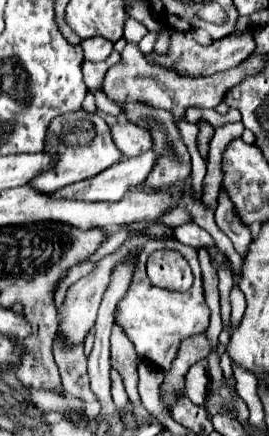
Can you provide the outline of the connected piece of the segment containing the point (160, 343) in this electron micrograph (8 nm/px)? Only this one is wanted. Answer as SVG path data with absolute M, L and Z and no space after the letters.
M175 238L163 240L163 248L179 250L187 260L193 270L195 282L187 292L173 292L173 290L163 290L157 288L149 282L145 274L145 258L155 250L155 240L149 240L145 248L141 250L137 258L137 268L133 274L133 282L125 294L125 298L119 302L115 310L115 322L123 326L127 338L133 342L137 356L141 360L151 360L155 366L159 366L163 372L171 370L171 362L175 360L175 354L181 346L181 342L193 334L201 334L209 326L209 306L203 296L203 286L201 286L201 270L199 270L199 260L197 260L197 250L193 246L181 244Z

